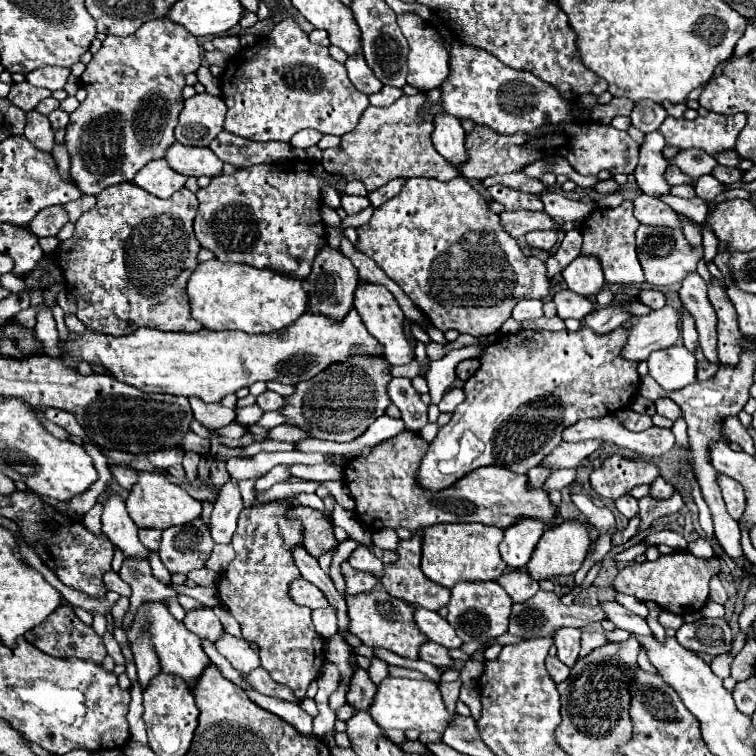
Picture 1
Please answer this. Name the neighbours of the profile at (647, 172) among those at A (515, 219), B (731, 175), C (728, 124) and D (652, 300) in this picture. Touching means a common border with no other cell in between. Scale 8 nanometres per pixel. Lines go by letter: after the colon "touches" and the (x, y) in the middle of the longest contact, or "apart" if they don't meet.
A: apart
B: apart
C: touches (662, 135)
D: apart

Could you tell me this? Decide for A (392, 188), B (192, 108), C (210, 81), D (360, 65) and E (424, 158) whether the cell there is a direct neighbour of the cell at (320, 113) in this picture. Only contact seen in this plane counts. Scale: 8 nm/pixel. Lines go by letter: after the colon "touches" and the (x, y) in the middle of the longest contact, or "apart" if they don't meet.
A: apart
B: touches (226, 111)
C: touches (220, 87)
D: touches (352, 82)
E: touches (357, 123)

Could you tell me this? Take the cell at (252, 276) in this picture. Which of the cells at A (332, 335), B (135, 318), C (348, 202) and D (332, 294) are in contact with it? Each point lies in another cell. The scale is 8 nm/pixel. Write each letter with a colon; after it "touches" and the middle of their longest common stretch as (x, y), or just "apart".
A: touches (255, 333)
B: touches (189, 299)
C: apart
D: touches (307, 294)

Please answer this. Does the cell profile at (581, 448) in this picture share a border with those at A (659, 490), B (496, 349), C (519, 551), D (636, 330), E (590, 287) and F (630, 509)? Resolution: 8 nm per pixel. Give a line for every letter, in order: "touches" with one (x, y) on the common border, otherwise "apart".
A: apart
B: touches (551, 451)
C: apart
D: apart
E: apart
F: apart

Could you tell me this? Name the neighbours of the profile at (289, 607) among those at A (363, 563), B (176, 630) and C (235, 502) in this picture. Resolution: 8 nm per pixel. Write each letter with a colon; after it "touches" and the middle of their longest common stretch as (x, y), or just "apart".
A: apart
B: apart
C: touches (236, 524)

